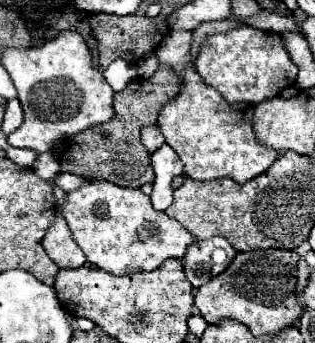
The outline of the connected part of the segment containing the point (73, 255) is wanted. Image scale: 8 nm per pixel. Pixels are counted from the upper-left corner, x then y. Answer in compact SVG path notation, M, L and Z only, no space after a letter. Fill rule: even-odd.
M56 215L54 225L48 229L44 241L42 241L48 257L60 267L60 269L78 269L86 263L86 255L78 247L78 243L72 239L72 233L66 225L66 221Z

